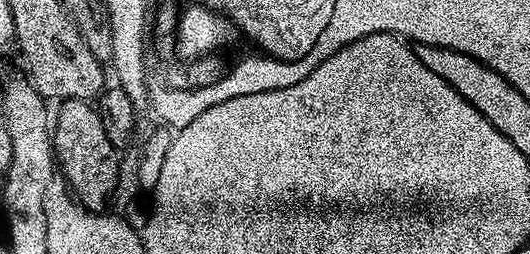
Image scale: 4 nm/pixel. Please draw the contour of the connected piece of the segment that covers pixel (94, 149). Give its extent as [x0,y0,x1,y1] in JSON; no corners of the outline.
[52,98,119,211]

